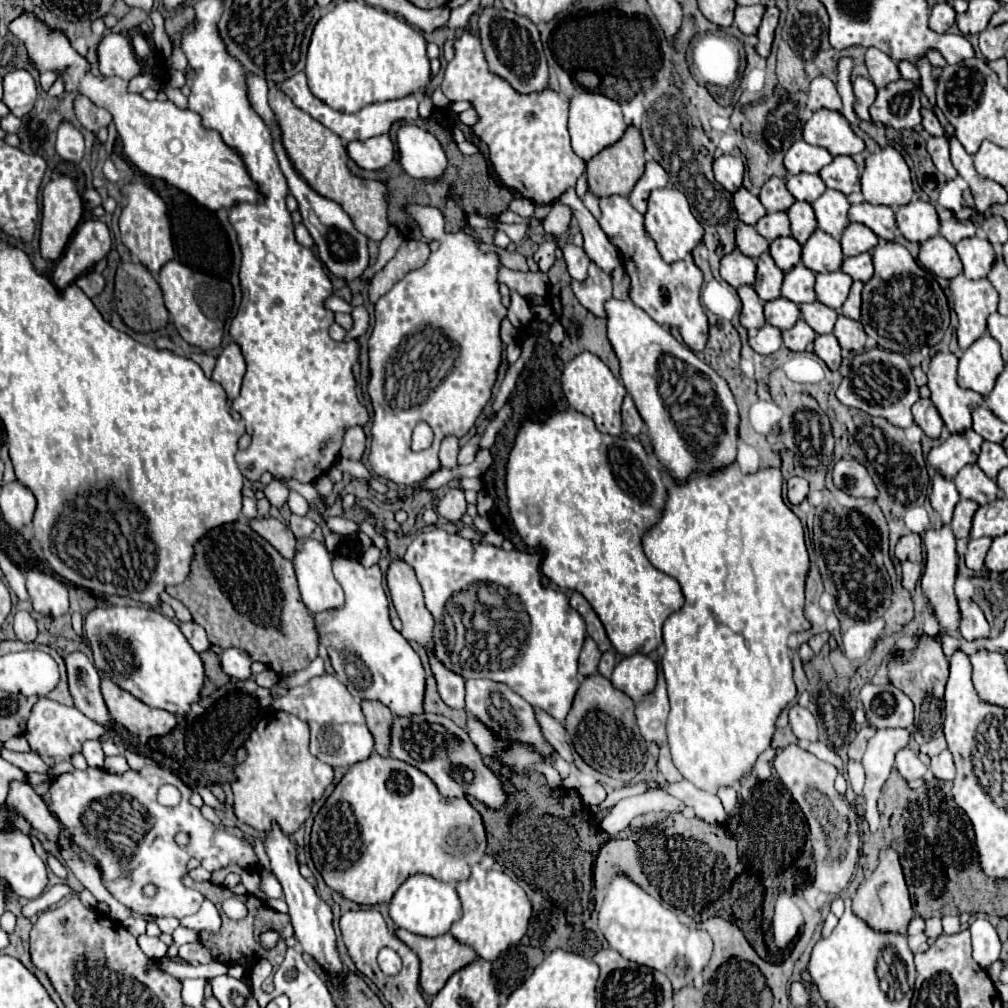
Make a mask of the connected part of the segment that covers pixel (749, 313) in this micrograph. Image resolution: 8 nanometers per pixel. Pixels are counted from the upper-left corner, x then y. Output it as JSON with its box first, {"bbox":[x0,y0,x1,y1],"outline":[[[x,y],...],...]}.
{"bbox":[738,286,766,330],"outline":[[[740,286],[738,296],[742,300],[742,312],[740,312],[740,324],[750,330],[750,328],[762,328],[766,324],[764,320],[764,304],[754,292],[752,286]]]}

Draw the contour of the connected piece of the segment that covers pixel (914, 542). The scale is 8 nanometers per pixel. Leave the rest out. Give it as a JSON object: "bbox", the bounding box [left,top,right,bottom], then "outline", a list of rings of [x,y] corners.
{"bbox":[896,534,922,562],"outline":[[[906,534],[896,544],[896,558],[900,562],[922,562],[922,538],[918,534]]]}

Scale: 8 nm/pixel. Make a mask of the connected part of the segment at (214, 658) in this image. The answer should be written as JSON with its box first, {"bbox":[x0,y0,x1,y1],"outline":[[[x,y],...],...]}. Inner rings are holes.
{"bbox":[200,650,230,686],"outline":[[[206,650],[206,652],[200,654],[200,658],[202,658],[202,662],[204,662],[206,678],[208,678],[212,684],[216,684],[216,686],[224,686],[224,684],[230,680],[230,678],[222,672],[222,668],[220,668],[220,656],[218,656],[216,652]]]}

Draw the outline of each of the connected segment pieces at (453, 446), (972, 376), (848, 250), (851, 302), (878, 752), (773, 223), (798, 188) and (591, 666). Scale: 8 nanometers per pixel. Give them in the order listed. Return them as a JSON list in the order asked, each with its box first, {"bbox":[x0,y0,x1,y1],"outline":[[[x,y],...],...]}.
[{"bbox":[440,436,460,468],"outline":[[[446,436],[442,440],[442,446],[440,446],[440,462],[442,462],[442,466],[446,466],[446,468],[458,466],[456,464],[458,450],[460,450],[460,440],[456,436]]]},{"bbox":[958,332,1004,396],"outline":[[[986,332],[960,356],[958,384],[986,396],[992,392],[1002,370],[1004,360],[1000,356],[1000,344]]]},{"bbox":[840,222,878,256],"outline":[[[852,222],[852,224],[846,226],[846,230],[844,230],[842,238],[840,238],[840,244],[842,244],[844,256],[858,256],[862,252],[872,250],[878,244],[878,238],[864,224]]]},{"bbox":[842,282,862,320],"outline":[[[854,282],[852,288],[850,288],[850,294],[848,294],[848,300],[844,302],[842,306],[842,314],[852,318],[852,320],[858,320],[860,318],[860,300],[862,300],[862,282]]]},{"bbox":[862,728,910,818],"outline":[[[884,728],[876,730],[874,738],[868,740],[868,748],[862,758],[862,766],[866,772],[866,784],[862,790],[862,796],[866,800],[866,818],[878,818],[878,798],[884,782],[888,780],[894,756],[900,748],[908,744],[910,732],[904,728]]]},{"bbox":[754,212,790,242],"outline":[[[772,212],[766,214],[758,220],[758,224],[754,226],[758,230],[760,236],[764,236],[768,242],[780,238],[780,236],[790,236],[790,220],[786,216],[786,212]]]},{"bbox":[786,174,826,202],"outline":[[[798,174],[798,176],[790,176],[786,182],[788,192],[796,198],[796,200],[804,200],[804,202],[814,202],[824,190],[826,184],[822,182],[822,178],[818,174]]]},{"bbox":[578,636,602,676],"outline":[[[588,636],[586,642],[584,642],[584,648],[582,648],[582,654],[580,654],[580,660],[578,660],[578,672],[580,672],[580,676],[596,674],[596,672],[598,672],[600,656],[602,656],[602,652],[600,652],[598,646],[594,644],[594,640],[590,640],[590,636]]]}]

